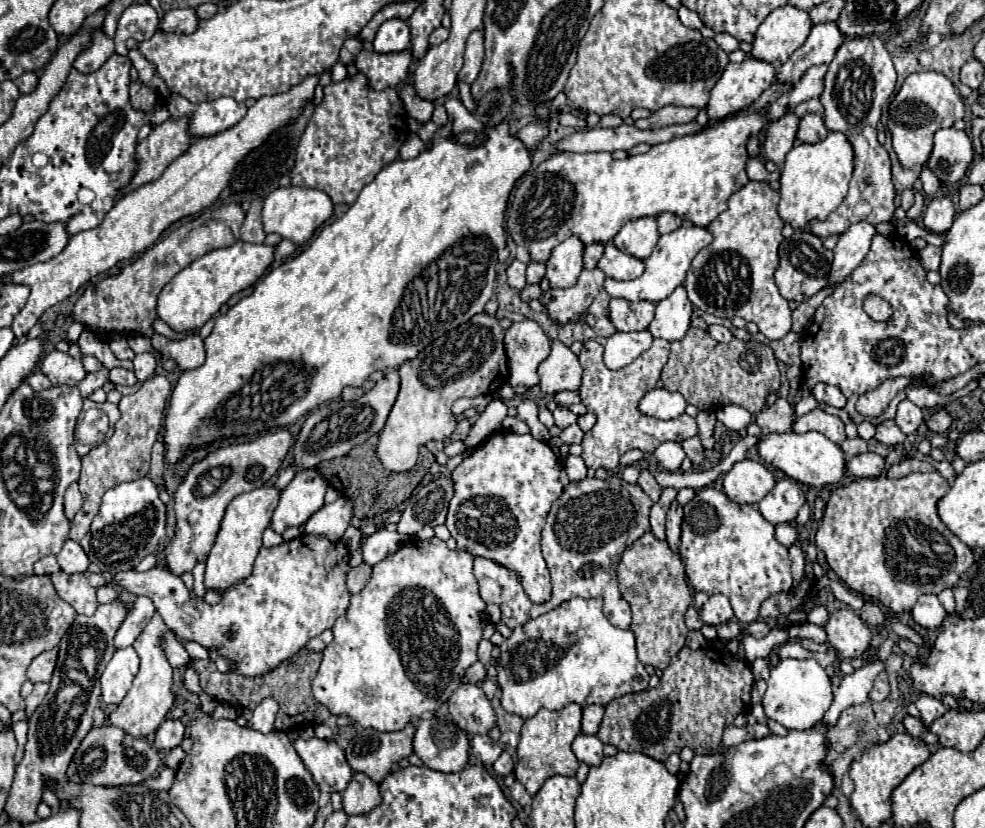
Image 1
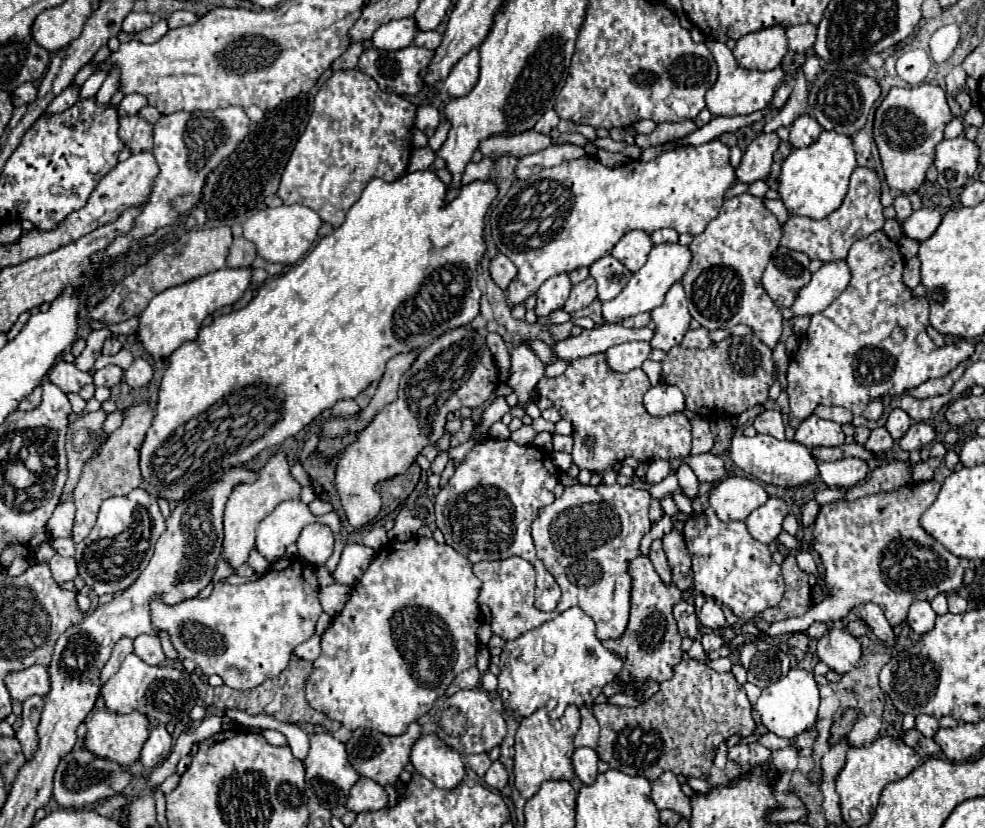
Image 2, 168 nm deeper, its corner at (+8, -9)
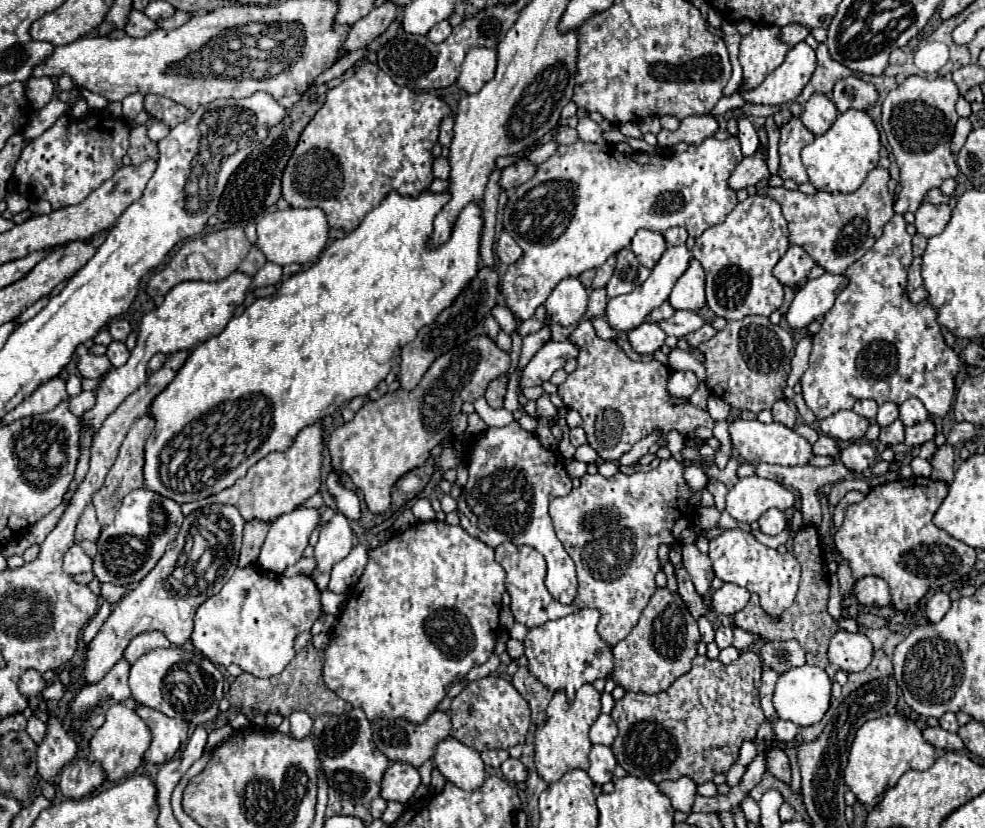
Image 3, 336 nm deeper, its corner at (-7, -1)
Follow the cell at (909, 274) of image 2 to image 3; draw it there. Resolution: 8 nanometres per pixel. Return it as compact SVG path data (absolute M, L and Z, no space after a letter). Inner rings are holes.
M915 258L913 264L911 264L911 270L909 270L909 286L907 286L907 292L913 292L919 286L923 286L923 278L921 278L921 258Z

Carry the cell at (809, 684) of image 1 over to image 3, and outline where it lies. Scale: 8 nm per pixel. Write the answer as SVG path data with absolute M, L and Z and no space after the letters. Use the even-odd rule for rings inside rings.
M805 664L799 668L791 668L779 676L773 694L773 704L781 720L789 720L797 726L813 726L829 710L829 698L831 698L831 680L825 674L825 670Z

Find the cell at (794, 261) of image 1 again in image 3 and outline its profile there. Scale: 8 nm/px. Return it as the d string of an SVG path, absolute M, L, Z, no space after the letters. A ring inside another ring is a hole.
M789 246L785 256L777 262L773 276L783 286L803 288L807 284L807 276L813 266L815 266L815 260L801 246Z

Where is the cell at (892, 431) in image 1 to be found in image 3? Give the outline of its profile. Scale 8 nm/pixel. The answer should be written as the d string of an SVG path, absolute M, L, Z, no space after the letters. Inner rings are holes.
M895 420L887 428L881 428L881 434L879 434L879 442L881 444L893 446L893 444L899 444L903 440L905 440L905 426L901 424L901 420Z

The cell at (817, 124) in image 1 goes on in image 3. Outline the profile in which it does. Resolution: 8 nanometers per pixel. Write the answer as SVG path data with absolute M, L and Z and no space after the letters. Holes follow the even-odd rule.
M813 94L809 102L805 104L805 110L801 114L801 122L815 134L821 136L825 134L831 124L837 120L839 112L835 104L825 96L825 94Z

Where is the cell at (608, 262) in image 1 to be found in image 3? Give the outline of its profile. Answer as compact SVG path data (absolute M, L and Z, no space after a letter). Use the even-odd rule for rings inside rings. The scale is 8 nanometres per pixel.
M623 248L617 254L615 272L613 272L611 280L605 286L607 296L615 298L615 296L621 296L621 294L629 294L637 286L637 282L639 282L639 266L641 264L635 258L635 254L631 250Z

